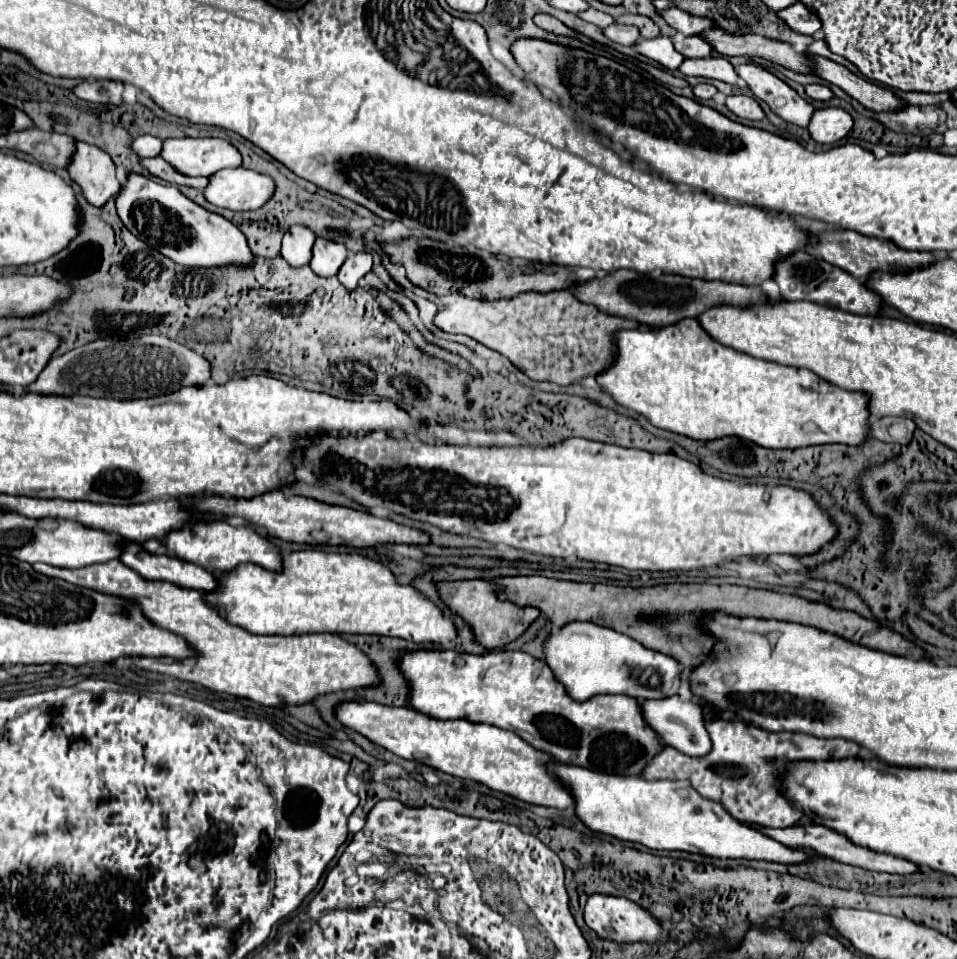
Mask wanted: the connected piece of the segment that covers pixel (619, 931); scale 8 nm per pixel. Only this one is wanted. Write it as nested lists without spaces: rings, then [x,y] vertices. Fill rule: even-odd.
[[[592,895],[586,903],[584,909],[584,921],[586,925],[598,933],[602,939],[610,939],[616,943],[636,943],[636,941],[646,941],[646,943],[660,943],[666,939],[664,927],[642,907],[636,903],[624,899],[624,897],[606,897],[606,895]]]

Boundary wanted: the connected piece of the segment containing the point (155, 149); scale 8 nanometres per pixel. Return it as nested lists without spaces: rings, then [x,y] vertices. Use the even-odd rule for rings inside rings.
[[[140,135],[134,139],[132,147],[140,157],[158,157],[162,149],[162,141],[152,135]]]

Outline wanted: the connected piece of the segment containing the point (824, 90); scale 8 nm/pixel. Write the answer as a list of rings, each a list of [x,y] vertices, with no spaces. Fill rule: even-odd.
[[[808,85],[806,87],[806,95],[810,99],[818,99],[818,101],[830,101],[834,95],[826,85]]]

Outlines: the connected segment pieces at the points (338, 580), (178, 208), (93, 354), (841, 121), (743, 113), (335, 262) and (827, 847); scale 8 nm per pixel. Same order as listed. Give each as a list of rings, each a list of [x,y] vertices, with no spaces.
[[[296,551],[284,557],[282,573],[268,573],[258,565],[240,565],[232,573],[216,577],[220,589],[204,593],[204,597],[218,607],[220,615],[230,623],[244,627],[256,635],[302,635],[302,633],[346,633],[346,635],[384,635],[400,637],[414,643],[446,645],[458,637],[456,625],[418,589],[402,585],[394,573],[368,557],[358,553],[324,553],[324,551]]]
[[[128,173],[126,183],[116,195],[116,209],[122,223],[146,245],[158,249],[178,265],[186,267],[216,267],[216,265],[250,265],[252,251],[242,231],[180,193],[174,185],[160,185],[140,173]]]
[[[144,335],[134,339],[96,339],[84,347],[72,349],[60,357],[54,357],[40,377],[28,385],[26,393],[40,393],[40,395],[88,395],[88,397],[108,397],[108,399],[146,399],[158,397],[166,393],[174,393],[182,387],[190,385],[204,385],[212,377],[210,363],[206,357],[198,355],[194,349],[176,343],[162,335]]]
[[[826,107],[826,109],[818,109],[814,113],[814,117],[808,125],[808,131],[816,143],[832,145],[832,143],[844,139],[850,133],[852,125],[854,125],[854,121],[844,109]]]
[[[730,95],[726,99],[726,107],[740,119],[750,119],[750,121],[764,119],[764,111],[758,105],[758,101],[748,95]]]
[[[318,237],[314,243],[314,249],[312,249],[310,267],[316,275],[330,277],[330,275],[338,273],[338,269],[346,257],[348,257],[348,249],[342,243]]]
[[[814,823],[814,825],[808,825],[808,827],[786,827],[786,829],[764,829],[764,827],[760,827],[760,831],[764,831],[768,837],[774,837],[780,843],[784,843],[786,847],[808,847],[808,849],[816,851],[818,855],[830,857],[830,859],[846,863],[846,865],[856,865],[856,867],[862,867],[862,869],[868,869],[868,871],[884,871],[884,873],[900,873],[900,875],[920,871],[920,867],[912,861],[906,861],[906,859],[900,859],[900,857],[894,857],[894,855],[888,855],[888,853],[876,853],[872,849],[854,845],[848,837],[844,837],[842,833],[838,833],[834,829],[828,829],[826,825],[816,825]]]

